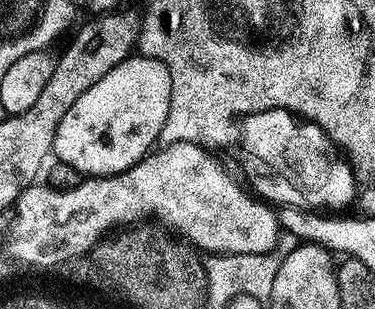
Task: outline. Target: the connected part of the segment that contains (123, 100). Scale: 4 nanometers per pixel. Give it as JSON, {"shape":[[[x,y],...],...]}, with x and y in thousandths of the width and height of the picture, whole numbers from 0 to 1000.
{"shape":[[[357,172],[296,236],[264,249],[157,392],[141,502],[149,524],[211,547],[219,570],[312,566],[411,485],[456,340],[456,236],[435,197]]]}

